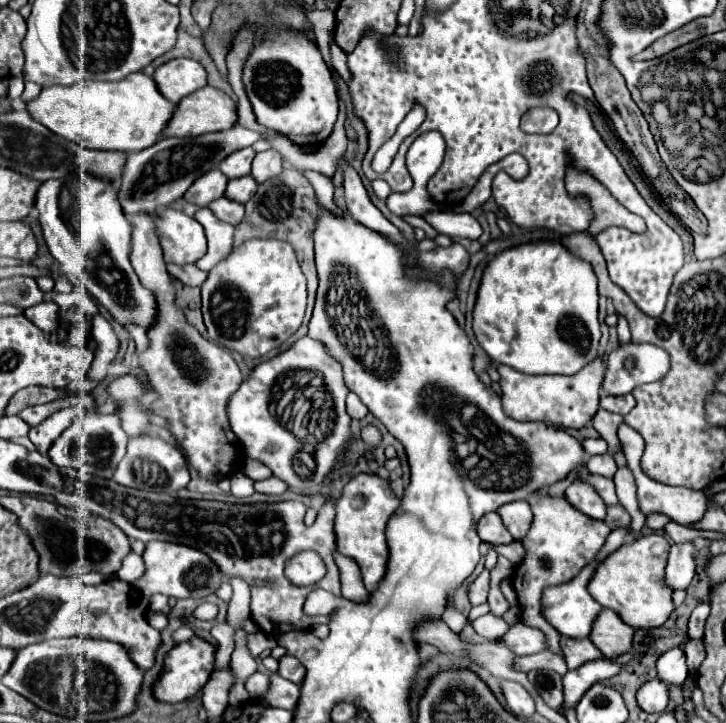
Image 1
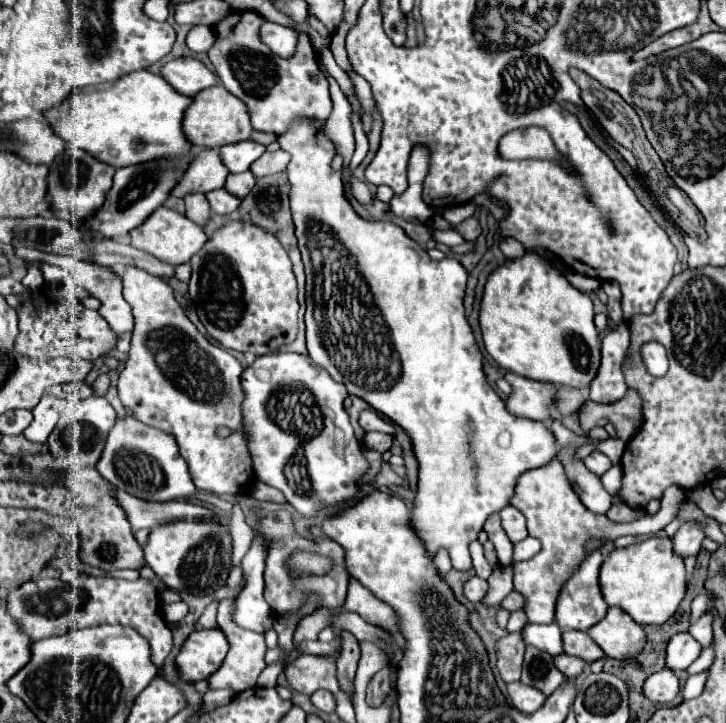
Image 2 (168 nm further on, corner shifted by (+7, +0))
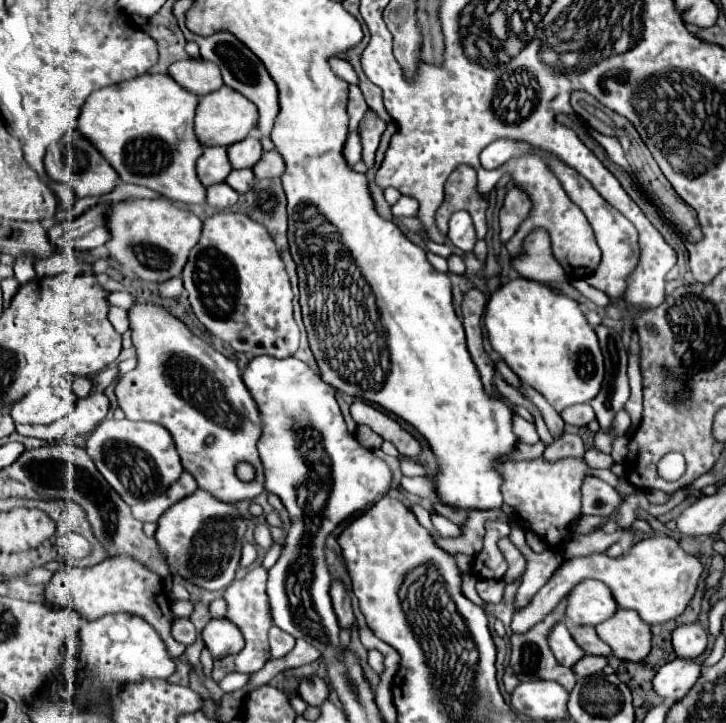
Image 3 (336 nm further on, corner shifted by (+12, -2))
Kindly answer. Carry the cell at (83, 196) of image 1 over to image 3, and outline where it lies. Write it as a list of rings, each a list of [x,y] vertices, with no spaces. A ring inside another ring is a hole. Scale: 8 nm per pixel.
[[[76,129],[70,131],[68,135],[64,135],[60,139],[60,143],[54,143],[52,147],[46,149],[44,167],[46,167],[46,173],[52,181],[56,181],[56,183],[60,181],[60,183],[70,185],[74,189],[76,197],[106,195],[114,189],[116,179],[118,179],[118,173],[108,165],[108,161],[84,137],[80,137],[80,133]]]

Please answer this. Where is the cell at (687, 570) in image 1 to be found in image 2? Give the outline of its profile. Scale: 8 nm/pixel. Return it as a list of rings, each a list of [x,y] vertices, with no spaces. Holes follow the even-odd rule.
[[[687,521],[687,523],[683,523],[679,527],[679,531],[673,537],[675,553],[679,553],[681,557],[695,555],[701,549],[701,541],[703,539],[705,539],[705,533],[703,533],[701,525],[693,523],[693,521]]]

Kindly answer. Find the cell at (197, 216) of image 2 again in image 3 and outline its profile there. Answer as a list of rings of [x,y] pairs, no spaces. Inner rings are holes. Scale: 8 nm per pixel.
[[[144,73],[136,79],[124,81],[122,85],[92,91],[92,95],[82,105],[76,129],[84,139],[88,139],[100,151],[100,155],[116,169],[116,173],[126,183],[150,187],[172,201],[186,201],[194,205],[206,201],[206,189],[200,185],[196,177],[196,159],[204,151],[204,147],[194,135],[196,105],[198,97],[180,89],[180,85],[176,85],[174,79],[170,79],[170,75]]]

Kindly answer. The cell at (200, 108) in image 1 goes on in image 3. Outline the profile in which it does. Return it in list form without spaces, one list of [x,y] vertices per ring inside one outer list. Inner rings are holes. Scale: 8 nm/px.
[[[220,87],[218,91],[212,91],[200,99],[200,103],[196,107],[194,133],[204,147],[208,147],[208,145],[210,147],[228,147],[232,143],[238,143],[246,138],[250,129],[256,127],[256,119],[258,119],[258,111],[252,101],[244,99],[244,95],[232,91],[230,87]]]

